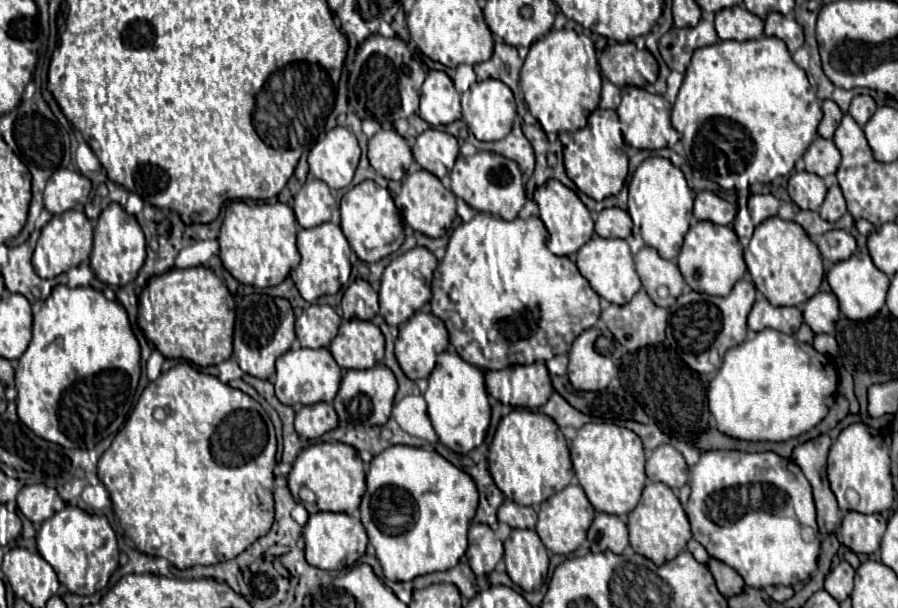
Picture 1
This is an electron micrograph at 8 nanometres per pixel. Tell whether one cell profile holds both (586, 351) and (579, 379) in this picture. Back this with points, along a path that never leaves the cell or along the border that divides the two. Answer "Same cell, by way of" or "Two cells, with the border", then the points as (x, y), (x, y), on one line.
Same cell, by way of (590, 369)

